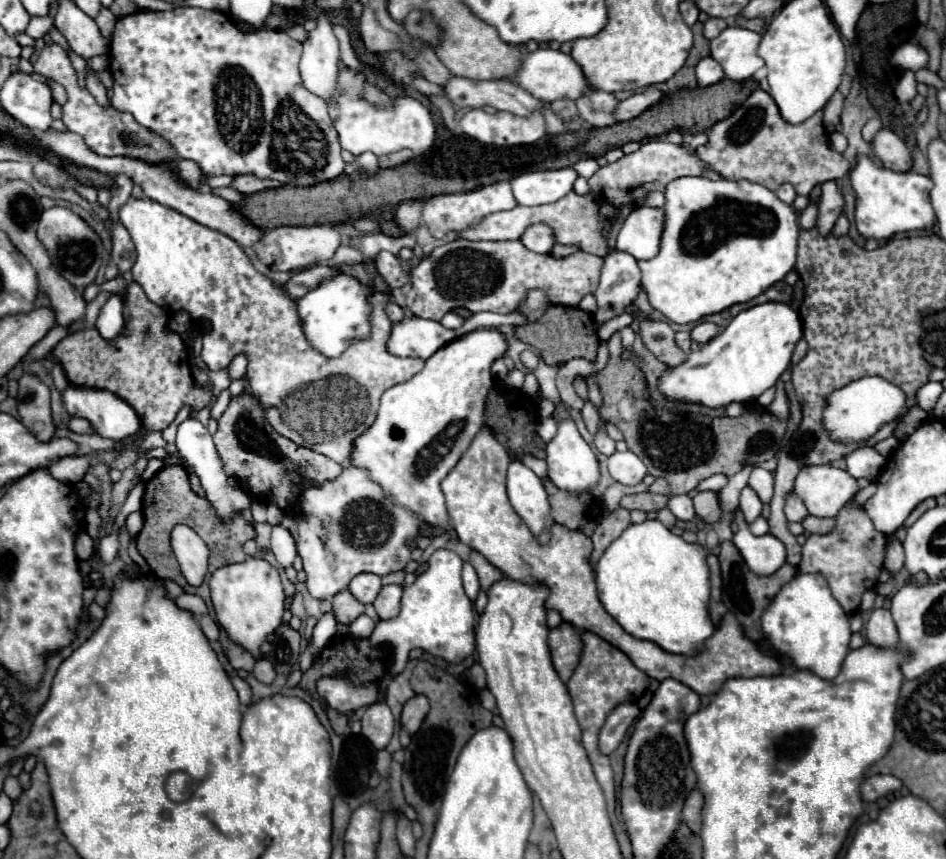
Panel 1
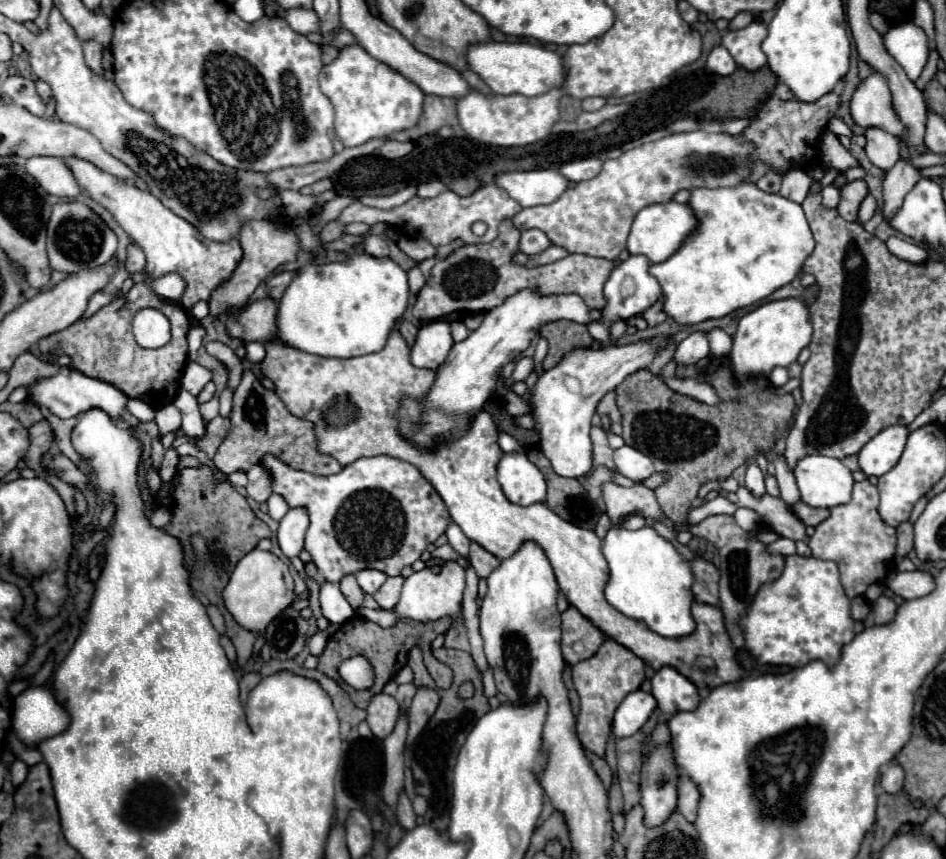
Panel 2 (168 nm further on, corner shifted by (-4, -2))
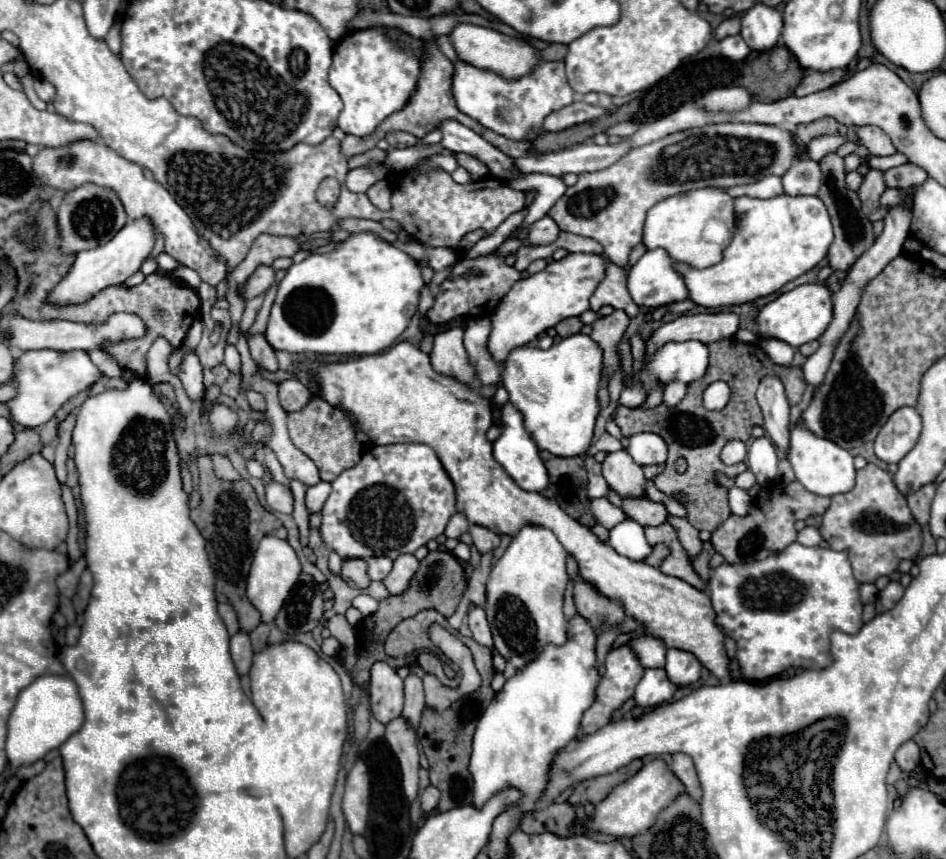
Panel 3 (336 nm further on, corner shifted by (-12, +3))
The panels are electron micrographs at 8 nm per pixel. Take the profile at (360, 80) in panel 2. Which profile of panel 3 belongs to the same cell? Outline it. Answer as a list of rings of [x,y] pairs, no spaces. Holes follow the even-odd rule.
[[[389,27],[349,31],[335,45],[329,83],[343,101],[339,127],[349,135],[371,135],[385,117],[403,109],[415,89],[421,73],[421,61],[409,49],[401,47],[391,35],[393,29]]]

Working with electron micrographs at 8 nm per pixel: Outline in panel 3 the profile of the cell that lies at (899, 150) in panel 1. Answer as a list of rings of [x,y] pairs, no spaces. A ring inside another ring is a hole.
[[[855,127],[855,133],[859,137],[859,143],[869,149],[871,155],[893,155],[895,147],[891,139],[879,129],[879,127]]]

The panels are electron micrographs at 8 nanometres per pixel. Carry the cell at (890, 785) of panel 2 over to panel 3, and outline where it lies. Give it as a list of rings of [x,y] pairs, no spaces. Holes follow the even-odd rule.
[[[911,739],[911,741],[905,741],[897,753],[895,753],[895,761],[897,765],[901,767],[901,771],[913,771],[915,767],[919,767],[919,745]]]

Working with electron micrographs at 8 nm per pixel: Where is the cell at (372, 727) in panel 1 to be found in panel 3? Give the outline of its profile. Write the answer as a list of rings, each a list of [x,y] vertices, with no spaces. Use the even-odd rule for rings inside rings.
[[[375,661],[371,667],[371,711],[381,723],[401,715],[403,709],[403,679],[385,661]]]

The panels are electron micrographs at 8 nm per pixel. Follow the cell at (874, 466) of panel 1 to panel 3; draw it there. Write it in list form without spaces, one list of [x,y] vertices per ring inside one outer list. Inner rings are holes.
[[[913,407],[897,409],[875,439],[875,455],[887,463],[899,463],[917,443],[921,417]]]

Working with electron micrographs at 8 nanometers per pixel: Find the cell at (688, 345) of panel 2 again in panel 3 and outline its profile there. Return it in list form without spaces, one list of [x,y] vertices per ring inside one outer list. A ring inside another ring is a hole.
[[[669,341],[667,345],[659,347],[651,357],[643,359],[643,367],[637,373],[631,373],[629,379],[625,381],[625,387],[633,387],[635,383],[641,387],[641,391],[647,395],[659,387],[669,385],[671,381],[683,381],[685,385],[689,385],[691,381],[697,381],[703,377],[705,369],[707,369],[707,345],[703,345],[701,341]]]

